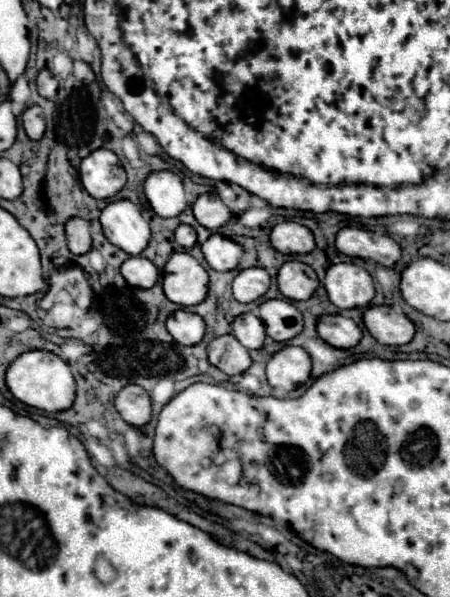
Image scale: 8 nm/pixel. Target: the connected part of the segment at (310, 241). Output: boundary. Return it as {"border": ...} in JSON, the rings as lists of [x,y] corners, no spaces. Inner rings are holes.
{"border":[[[283,221],[271,229],[271,245],[279,253],[305,255],[315,249],[315,237],[307,227],[293,221]]]}

